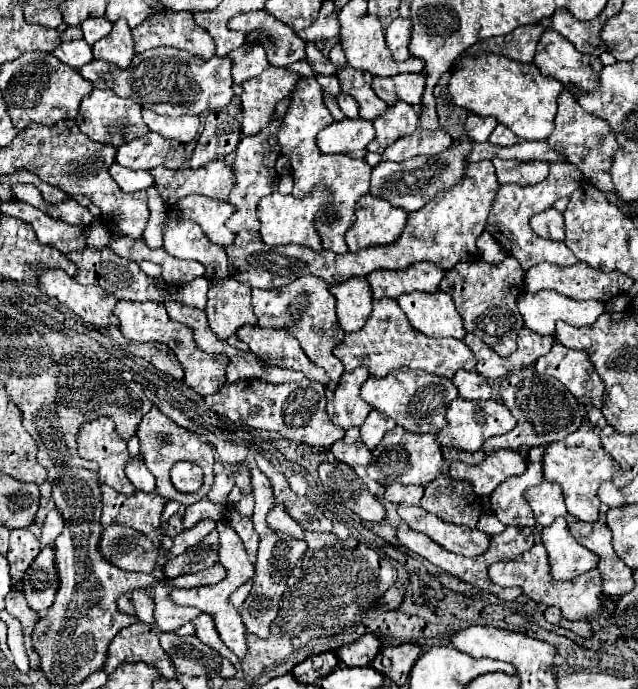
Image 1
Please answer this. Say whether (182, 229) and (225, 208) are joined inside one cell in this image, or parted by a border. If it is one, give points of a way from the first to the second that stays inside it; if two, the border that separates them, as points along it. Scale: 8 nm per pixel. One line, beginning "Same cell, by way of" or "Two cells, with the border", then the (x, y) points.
Two cells, with the border (168, 216), (182, 217), (197, 222), (202, 227), (208, 240), (224, 247)

